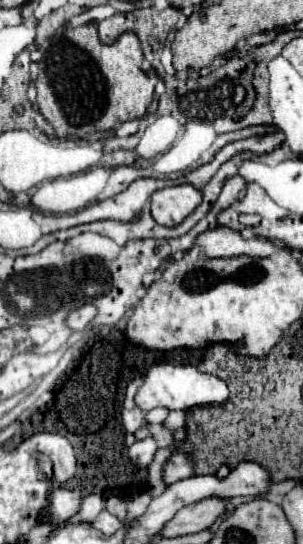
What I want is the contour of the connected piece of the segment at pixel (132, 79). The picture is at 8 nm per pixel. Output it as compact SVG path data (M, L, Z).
M95 25L63 29L59 35L49 39L43 51L43 59L39 63L39 77L35 81L39 113L51 123L57 137L87 137L95 131L117 129L125 121L143 117L147 105L153 101L153 87L157 75L153 73L153 69L143 71L143 67L145 57L139 39L133 33L123 33L113 45L107 47L99 41Z

